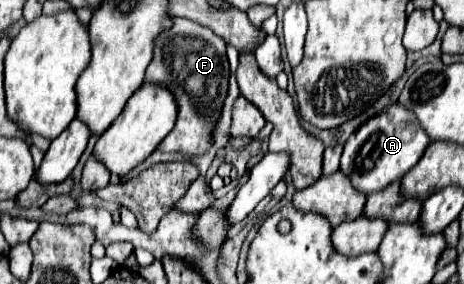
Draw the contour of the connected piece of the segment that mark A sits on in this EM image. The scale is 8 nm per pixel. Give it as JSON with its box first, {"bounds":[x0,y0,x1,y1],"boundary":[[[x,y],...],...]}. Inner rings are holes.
{"bounds":[340,103,430,195],"boundary":[[[392,103],[350,135],[344,145],[340,169],[350,177],[352,185],[358,191],[370,195],[382,191],[392,181],[402,179],[420,161],[428,145],[430,137],[426,131],[422,131],[416,115],[412,111],[406,111],[406,107],[400,103]]]}

